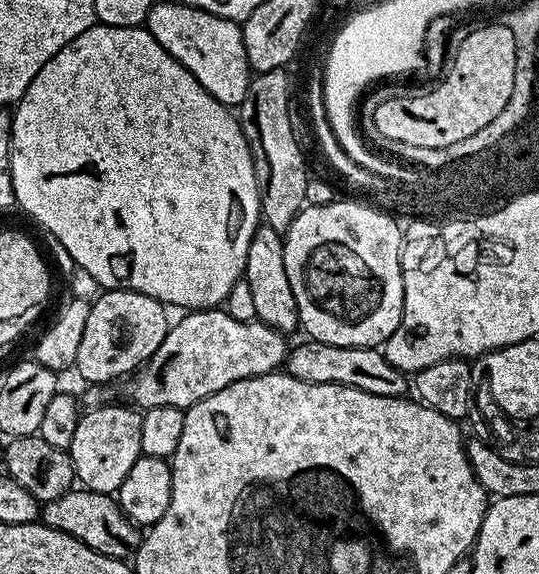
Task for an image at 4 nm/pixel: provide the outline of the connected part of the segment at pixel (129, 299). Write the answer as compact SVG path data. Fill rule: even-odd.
M109 289L100 294L99 298L91 301L89 319L85 323L85 335L81 335L81 348L77 351L77 359L73 366L74 372L77 371L84 377L84 382L93 385L115 383L118 377L126 378L134 373L140 365L153 356L157 347L161 347L169 328L168 310L162 301L128 289Z

